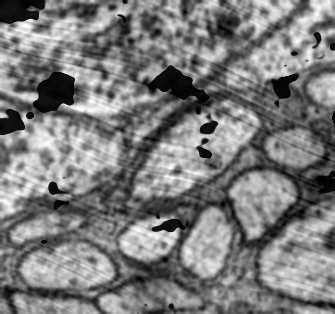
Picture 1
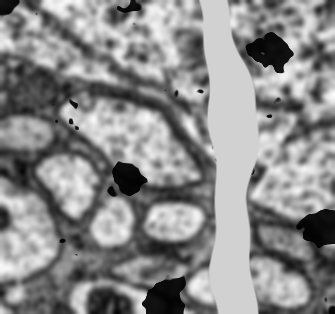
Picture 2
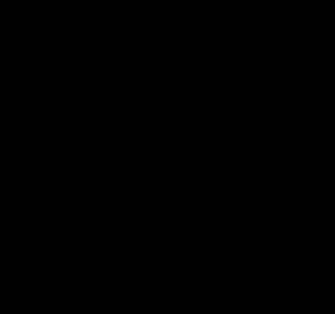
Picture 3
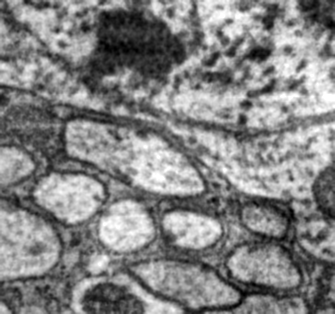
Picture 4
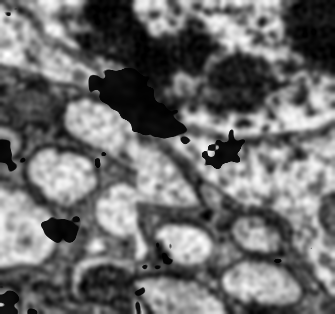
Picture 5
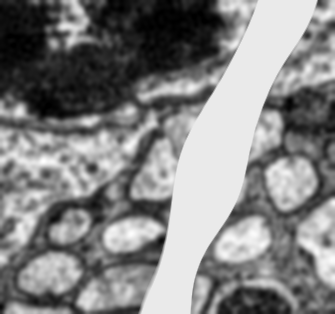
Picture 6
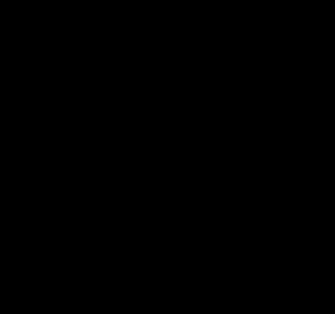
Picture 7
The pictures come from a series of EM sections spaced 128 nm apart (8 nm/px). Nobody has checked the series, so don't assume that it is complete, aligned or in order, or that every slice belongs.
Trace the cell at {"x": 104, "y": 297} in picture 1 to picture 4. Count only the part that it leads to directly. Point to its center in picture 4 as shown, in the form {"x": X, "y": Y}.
{"x": 199, "y": 287}

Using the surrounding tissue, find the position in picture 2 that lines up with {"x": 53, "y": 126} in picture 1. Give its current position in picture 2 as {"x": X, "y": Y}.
{"x": 307, "y": 139}

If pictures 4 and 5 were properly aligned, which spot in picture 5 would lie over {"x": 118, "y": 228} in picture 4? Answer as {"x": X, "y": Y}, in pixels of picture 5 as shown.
{"x": 116, "y": 213}

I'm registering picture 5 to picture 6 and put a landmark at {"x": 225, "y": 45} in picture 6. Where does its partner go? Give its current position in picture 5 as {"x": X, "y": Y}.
{"x": 75, "y": 40}

